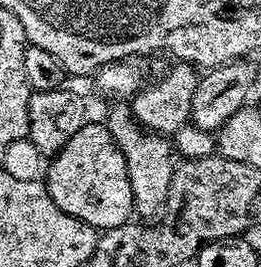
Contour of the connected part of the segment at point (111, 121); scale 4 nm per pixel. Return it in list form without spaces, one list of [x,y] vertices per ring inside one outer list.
[[[114,104],[110,115],[104,118],[104,125],[114,137],[114,142],[126,161],[128,168],[128,184],[132,184],[132,200],[134,214],[142,220],[154,220],[161,210],[167,209],[166,201],[172,184],[172,176],[176,165],[176,150],[169,137],[151,134],[134,119],[131,107],[126,104]]]

